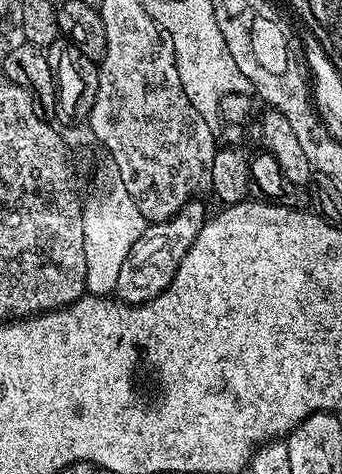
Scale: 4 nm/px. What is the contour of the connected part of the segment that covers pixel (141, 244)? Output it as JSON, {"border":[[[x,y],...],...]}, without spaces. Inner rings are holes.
{"border":[[[198,201],[186,203],[173,217],[160,223],[148,223],[146,229],[137,237],[133,249],[129,249],[129,257],[125,257],[125,265],[121,265],[121,277],[117,277],[115,291],[124,303],[147,303],[157,297],[173,281],[179,263],[189,253],[189,245],[197,241],[197,233],[201,233],[203,224],[208,218],[206,211]]]}

